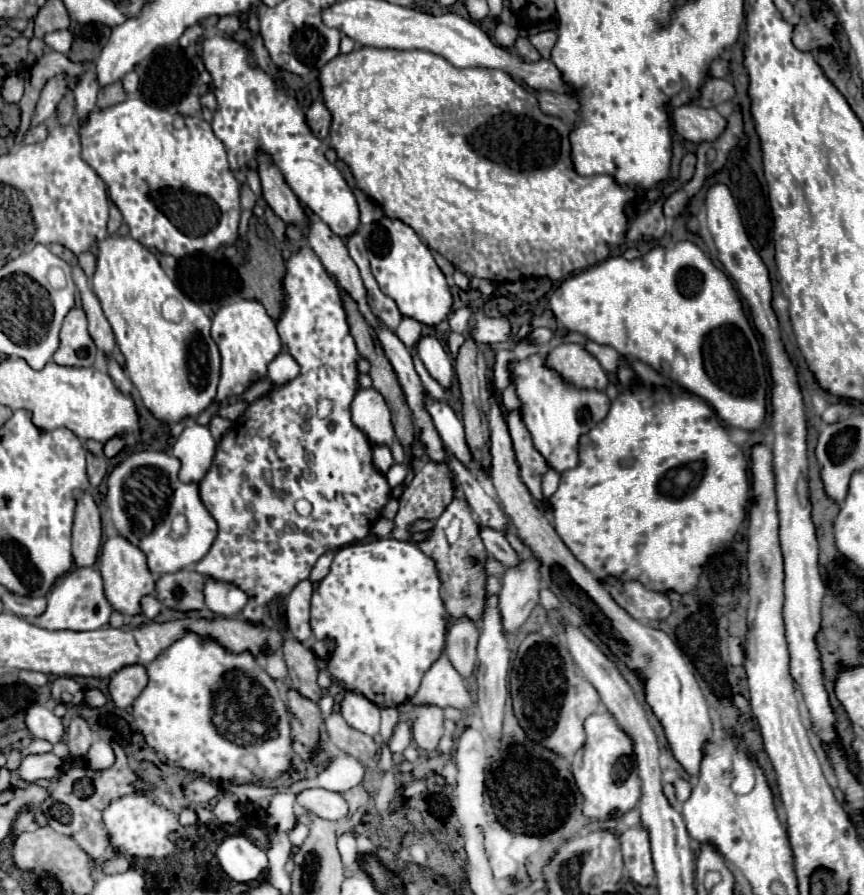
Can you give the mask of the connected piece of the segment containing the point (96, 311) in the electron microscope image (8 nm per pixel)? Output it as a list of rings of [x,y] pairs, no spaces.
[[[79,265],[73,267],[73,281],[75,281],[77,289],[81,291],[81,307],[85,309],[87,319],[89,319],[91,339],[97,345],[97,349],[105,357],[109,357],[113,353],[113,347],[115,347],[115,337],[113,337],[113,331],[111,331],[109,321],[103,315],[103,309],[99,305],[99,299],[95,297],[95,293],[91,291],[91,287],[87,285],[87,275],[83,273],[83,269]]]

